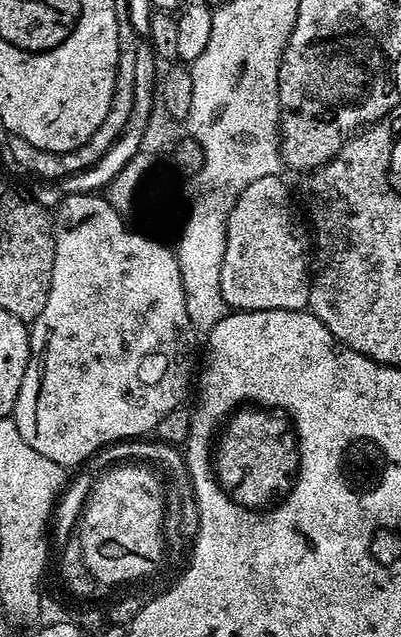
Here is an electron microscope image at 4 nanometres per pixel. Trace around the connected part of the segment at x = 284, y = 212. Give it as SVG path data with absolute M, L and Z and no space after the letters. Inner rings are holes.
M281 174L263 176L255 184L247 184L231 208L225 227L225 251L221 265L223 300L234 311L246 310L303 310L309 304L311 285L311 230L293 207L289 186Z

